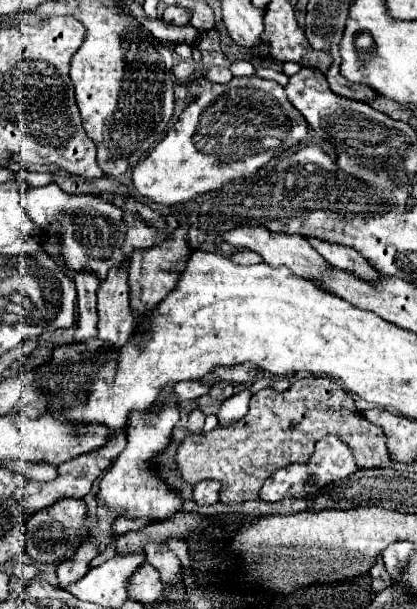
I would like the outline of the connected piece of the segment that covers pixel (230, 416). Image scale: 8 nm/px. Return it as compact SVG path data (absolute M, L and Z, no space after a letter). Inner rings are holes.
M246 388L238 394L234 394L230 400L226 400L218 412L218 422L222 422L224 426L226 424L232 424L232 422L238 422L240 418L244 418L244 414L248 412L248 406L250 406L250 398L252 398L252 392Z

